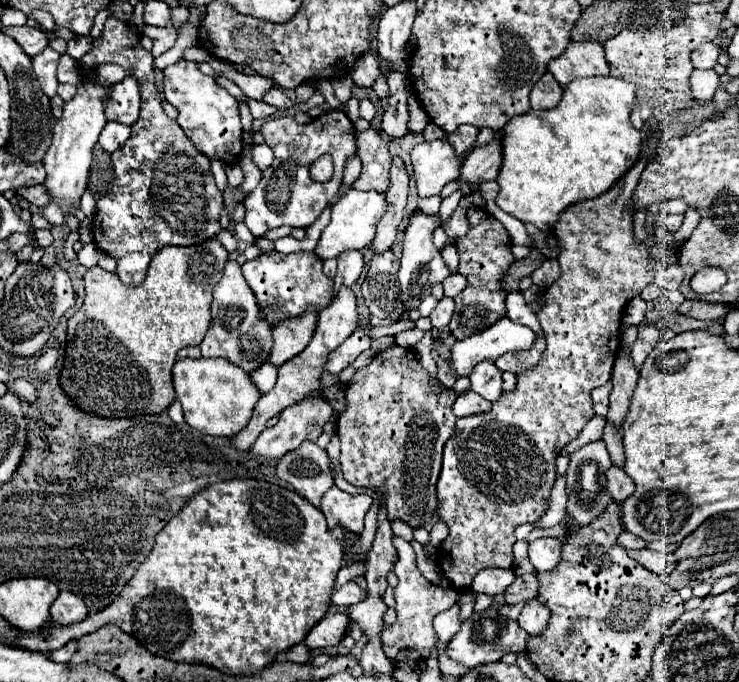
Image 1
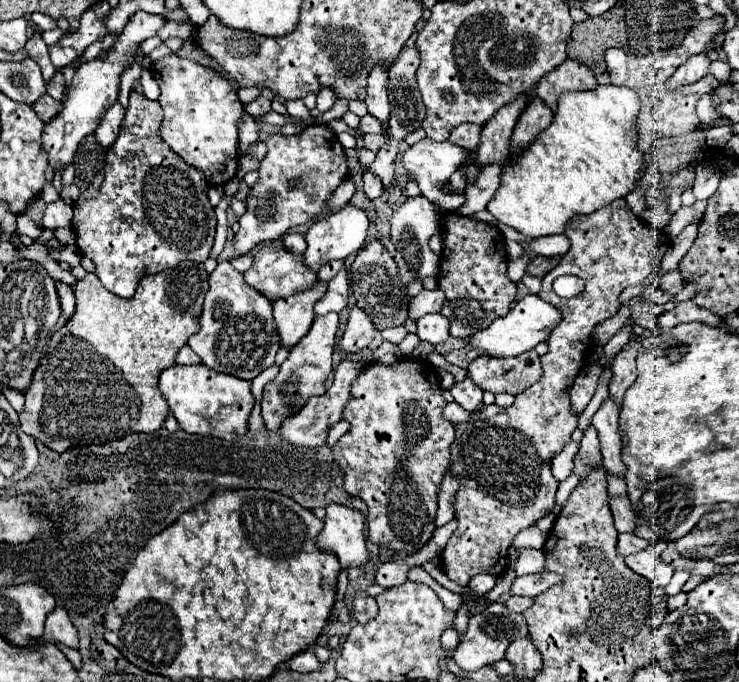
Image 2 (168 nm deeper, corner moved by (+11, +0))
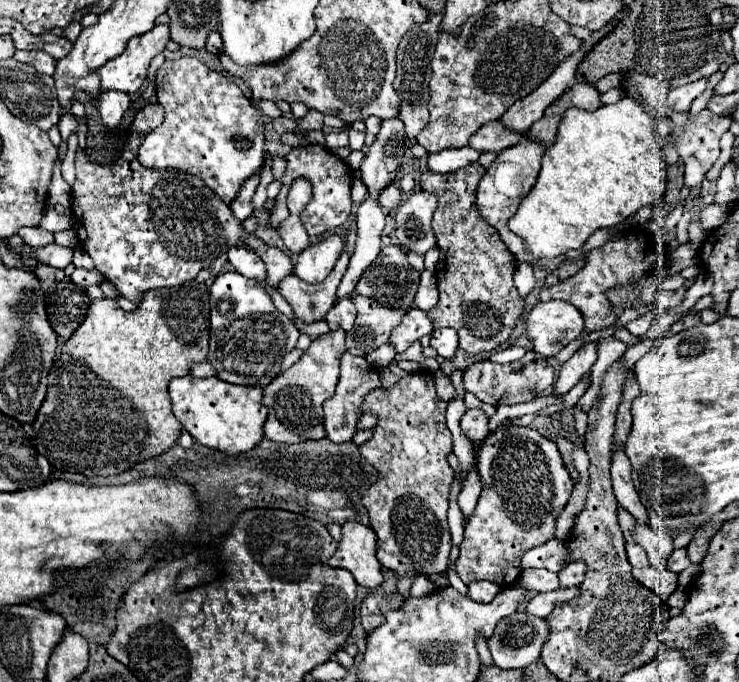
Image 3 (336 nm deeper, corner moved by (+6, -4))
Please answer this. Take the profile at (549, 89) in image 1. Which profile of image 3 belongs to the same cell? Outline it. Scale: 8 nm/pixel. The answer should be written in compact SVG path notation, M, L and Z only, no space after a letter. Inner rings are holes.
M528 136L522 138L520 144L512 146L512 148L506 148L498 154L498 158L492 162L492 166L486 170L486 174L482 176L480 180L480 186L478 186L478 210L482 214L482 218L492 224L502 242L508 246L508 250L516 256L518 262L526 262L530 266L536 264L536 260L532 258L532 254L526 250L526 244L522 242L522 238L518 238L514 232L510 232L508 228L508 220L516 214L518 210L518 202L522 202L522 198L532 190L536 178L538 178L538 172L540 172L540 160L542 160L542 154L544 154L544 148L530 140Z

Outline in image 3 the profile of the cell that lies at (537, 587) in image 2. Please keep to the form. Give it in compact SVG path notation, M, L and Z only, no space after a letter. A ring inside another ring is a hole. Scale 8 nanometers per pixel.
M570 562L558 576L560 576L560 586L570 588L582 584L582 578L586 574L586 562Z

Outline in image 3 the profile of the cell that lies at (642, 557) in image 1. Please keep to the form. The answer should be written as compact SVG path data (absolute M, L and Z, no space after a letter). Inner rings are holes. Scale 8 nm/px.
M648 566L648 568L634 568L632 576L642 586L650 588L652 592L656 592L658 598L662 598L662 600L668 600L668 596L678 586L678 578L676 578L674 572L670 572L670 570L656 570L652 566Z

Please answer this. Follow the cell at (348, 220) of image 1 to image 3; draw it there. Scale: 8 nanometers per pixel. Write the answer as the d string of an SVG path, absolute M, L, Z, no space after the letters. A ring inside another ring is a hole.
M328 234L322 242L298 254L298 260L294 266L296 276L308 284L322 282L332 272L334 262L338 260L342 248L344 248L344 236Z

